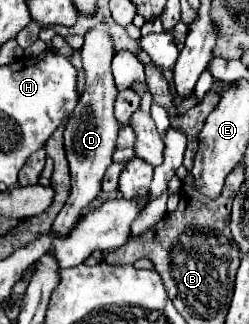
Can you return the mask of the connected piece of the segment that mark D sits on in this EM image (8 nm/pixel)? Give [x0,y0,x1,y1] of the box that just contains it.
[52,22,120,236]

